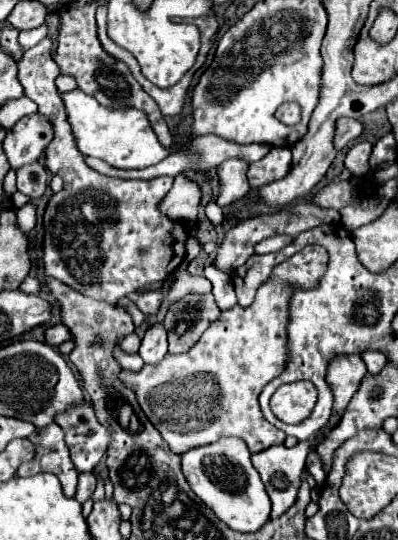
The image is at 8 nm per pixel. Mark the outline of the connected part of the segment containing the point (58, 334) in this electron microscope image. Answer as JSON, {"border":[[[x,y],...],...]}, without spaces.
{"border":[[[56,324],[56,326],[46,330],[46,340],[48,340],[50,346],[60,346],[62,342],[72,340],[72,334],[70,334],[70,330],[64,324]]]}

